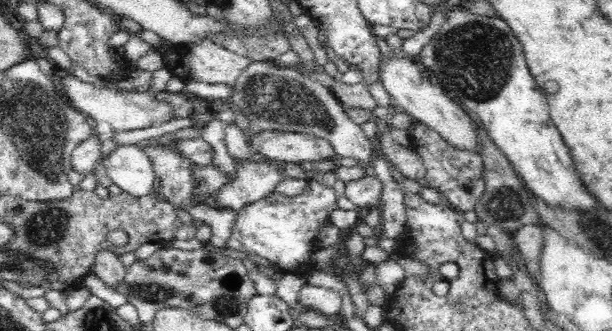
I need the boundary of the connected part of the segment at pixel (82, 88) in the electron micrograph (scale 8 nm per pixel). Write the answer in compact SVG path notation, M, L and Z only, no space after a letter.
M67 74L62 80L64 96L74 108L88 115L93 122L103 122L111 126L114 132L135 131L136 129L147 129L169 123L176 117L173 106L168 100L160 100L153 95L153 91L125 92L101 87L91 83L83 82L76 76Z

